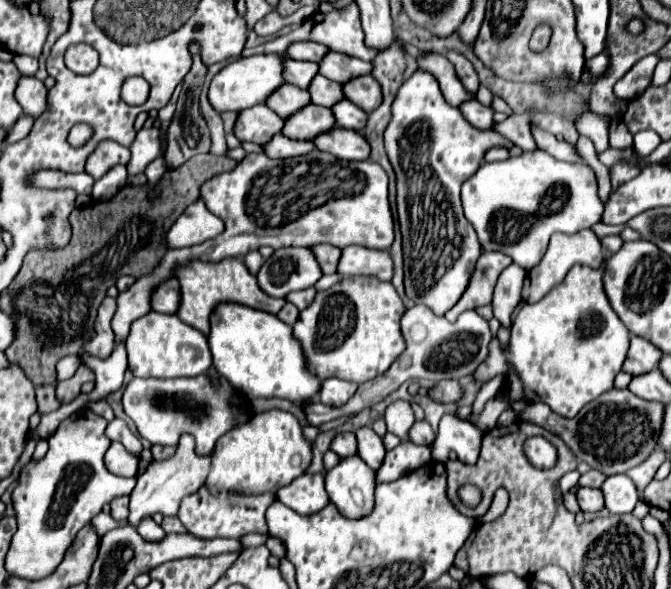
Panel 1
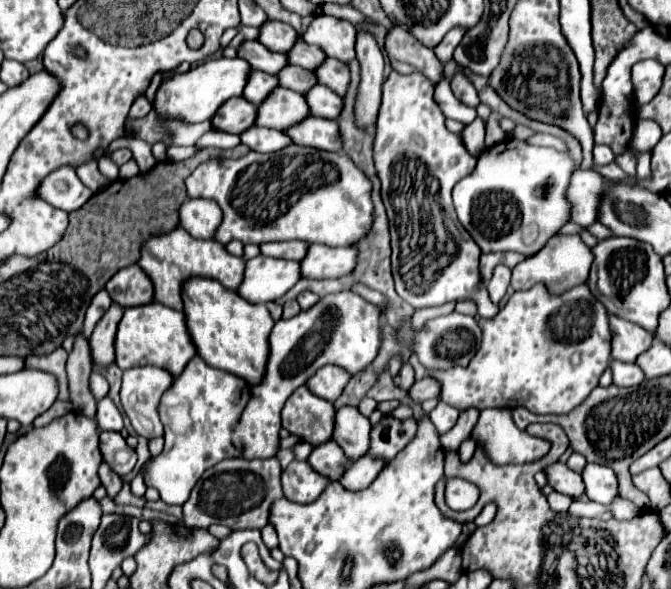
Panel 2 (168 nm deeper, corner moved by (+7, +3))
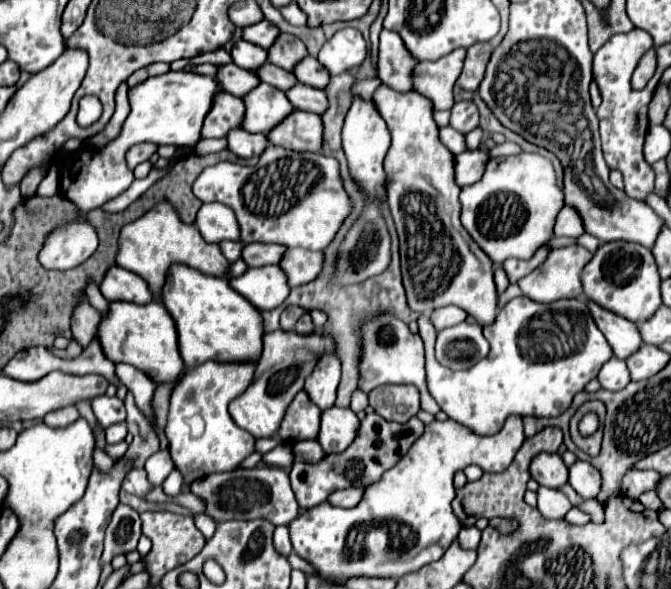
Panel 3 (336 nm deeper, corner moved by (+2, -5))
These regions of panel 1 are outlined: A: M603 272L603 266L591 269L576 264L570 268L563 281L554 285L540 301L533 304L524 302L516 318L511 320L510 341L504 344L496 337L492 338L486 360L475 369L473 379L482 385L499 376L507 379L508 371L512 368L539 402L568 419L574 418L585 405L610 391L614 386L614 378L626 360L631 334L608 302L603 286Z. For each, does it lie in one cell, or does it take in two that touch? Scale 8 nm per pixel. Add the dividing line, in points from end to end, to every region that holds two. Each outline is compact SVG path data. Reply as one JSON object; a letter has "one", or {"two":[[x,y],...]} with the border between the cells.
{"A":"one"}

